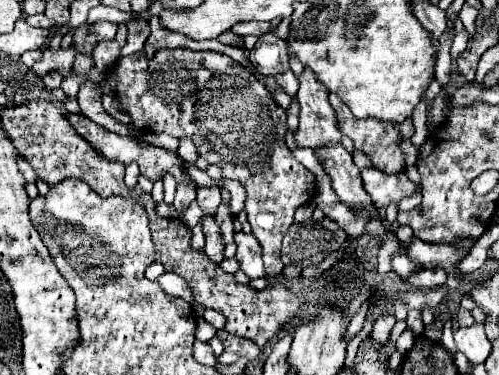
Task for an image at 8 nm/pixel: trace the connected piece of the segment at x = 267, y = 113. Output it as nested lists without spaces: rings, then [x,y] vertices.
[[[175,48],[175,50],[157,50],[153,54],[153,58],[147,58],[145,52],[135,52],[131,56],[125,56],[125,58],[119,58],[113,74],[117,76],[119,84],[117,84],[117,100],[119,104],[123,106],[123,110],[131,116],[131,122],[137,130],[145,130],[145,132],[165,132],[165,134],[171,134],[175,138],[179,136],[187,136],[195,142],[195,146],[199,148],[199,154],[201,158],[205,158],[209,164],[217,164],[223,172],[225,178],[231,178],[231,180],[237,180],[243,184],[245,192],[247,192],[247,200],[245,200],[245,212],[247,212],[247,222],[251,224],[251,230],[253,230],[253,236],[259,240],[261,248],[263,248],[263,262],[265,262],[265,270],[267,270],[267,276],[279,276],[285,268],[285,264],[281,264],[281,240],[283,236],[287,234],[289,226],[293,224],[293,216],[295,216],[295,210],[301,206],[301,204],[307,204],[312,199],[315,193],[315,176],[295,160],[293,152],[285,146],[285,132],[287,132],[287,112],[269,96],[269,90],[253,76],[253,72],[231,60],[229,56],[225,54],[219,54],[219,52],[193,52],[193,50],[187,50],[187,48]]]

